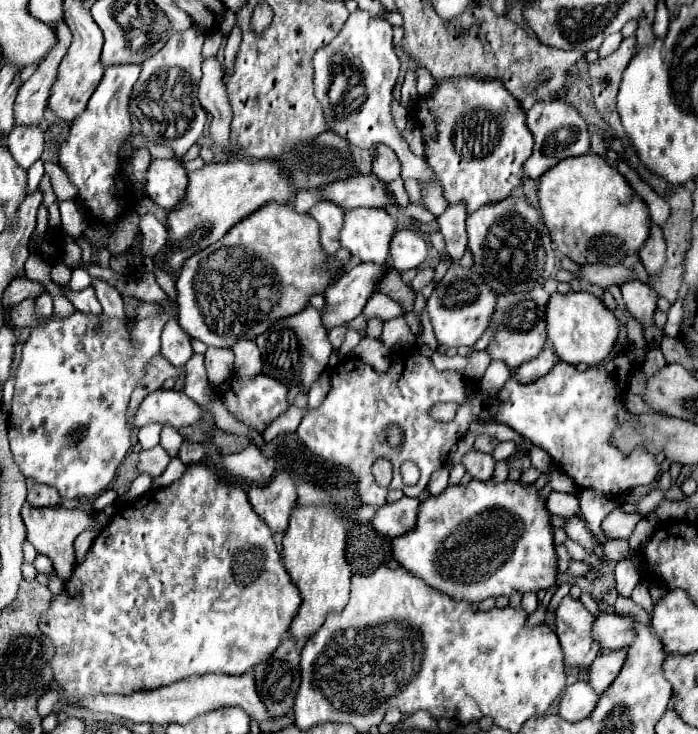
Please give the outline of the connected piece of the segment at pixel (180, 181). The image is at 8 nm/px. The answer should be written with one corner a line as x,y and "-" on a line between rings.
152,160
148,172
146,172
146,194
152,198
152,202
166,212
172,208
178,208
180,200
184,200
188,180
186,170
182,168
180,160

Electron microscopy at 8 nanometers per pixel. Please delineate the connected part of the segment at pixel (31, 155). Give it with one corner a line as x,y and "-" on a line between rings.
16,126
6,142
12,158
22,170
28,170
44,152
44,132
38,126

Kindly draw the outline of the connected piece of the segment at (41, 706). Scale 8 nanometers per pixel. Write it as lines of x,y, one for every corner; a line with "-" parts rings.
46,692
46,694
38,700
38,714
40,714
42,718
48,716
48,714
52,714
52,710
54,710
56,704
58,704
56,692

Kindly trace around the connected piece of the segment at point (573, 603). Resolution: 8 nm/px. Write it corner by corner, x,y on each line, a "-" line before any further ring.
566,596
556,610
556,636
564,650
566,668
588,668
600,654
600,644
592,640
592,624
596,616
590,614
580,600

